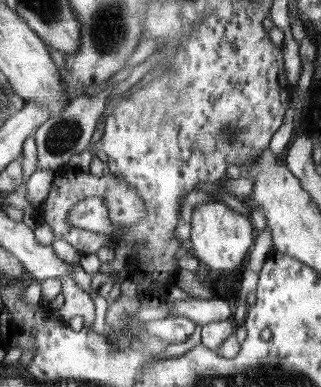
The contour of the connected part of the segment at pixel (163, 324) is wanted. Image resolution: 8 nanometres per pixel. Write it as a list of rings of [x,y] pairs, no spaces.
[[[174,315],[142,324],[142,328],[149,335],[158,336],[169,343],[185,342],[193,333],[195,326],[194,322],[189,318],[185,316],[175,317]]]

